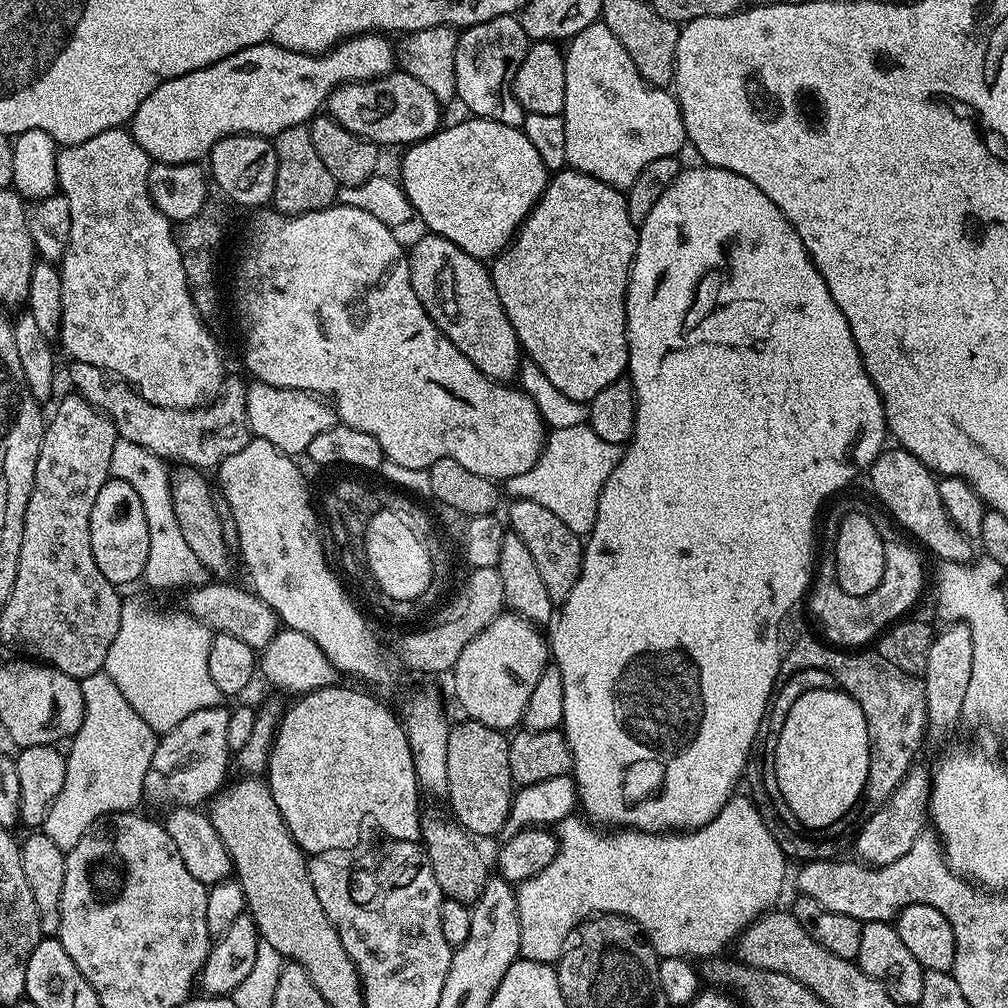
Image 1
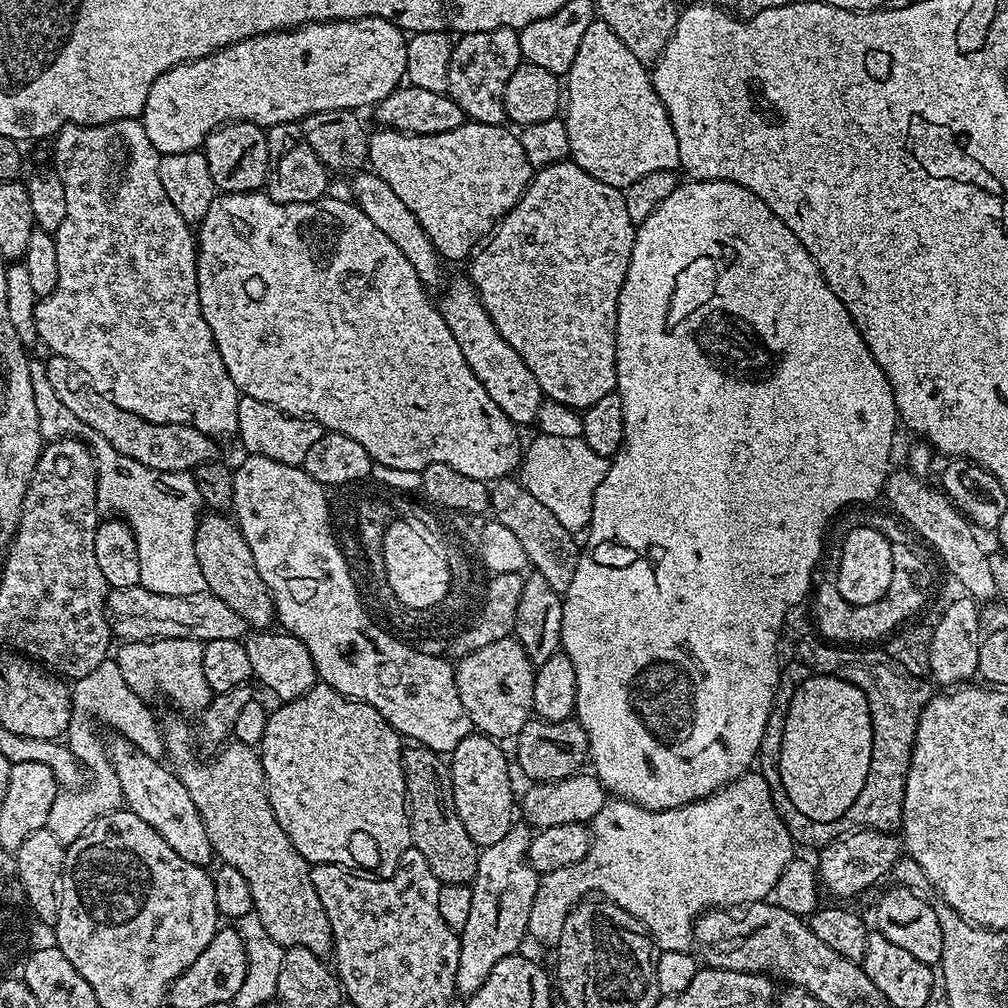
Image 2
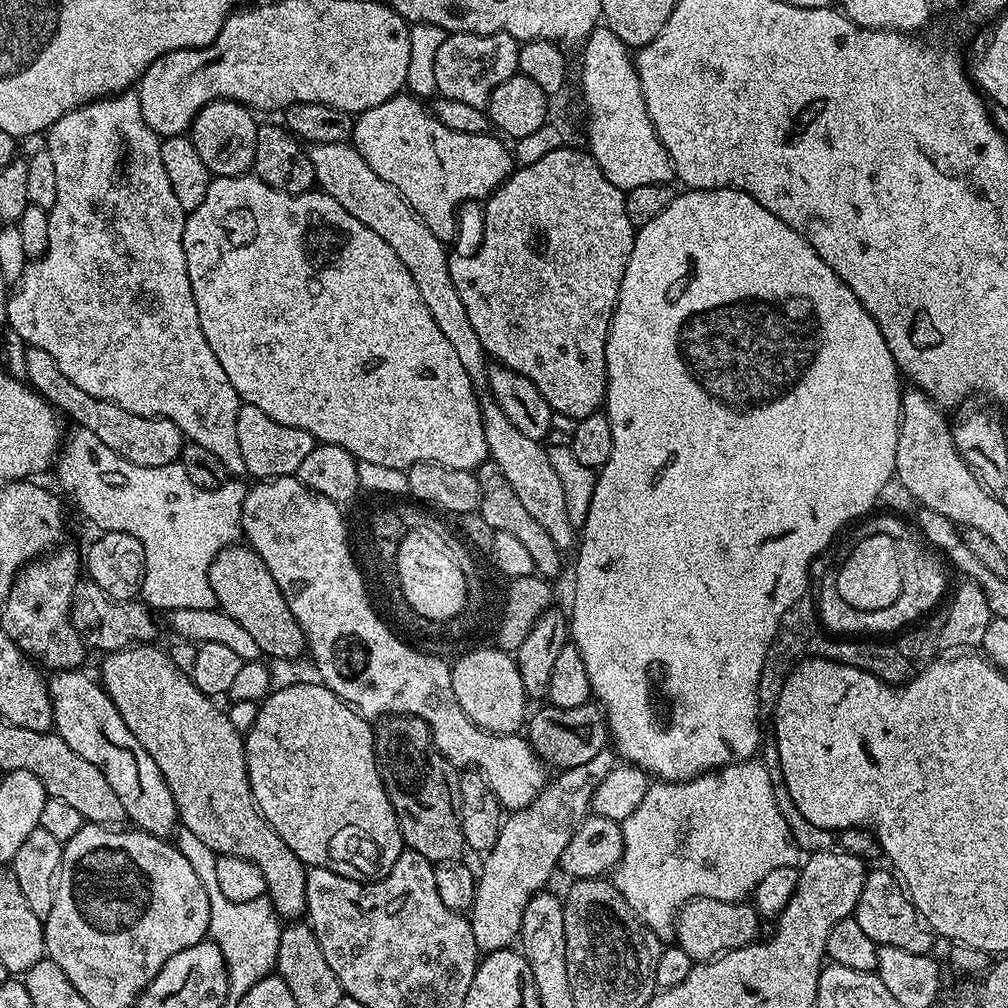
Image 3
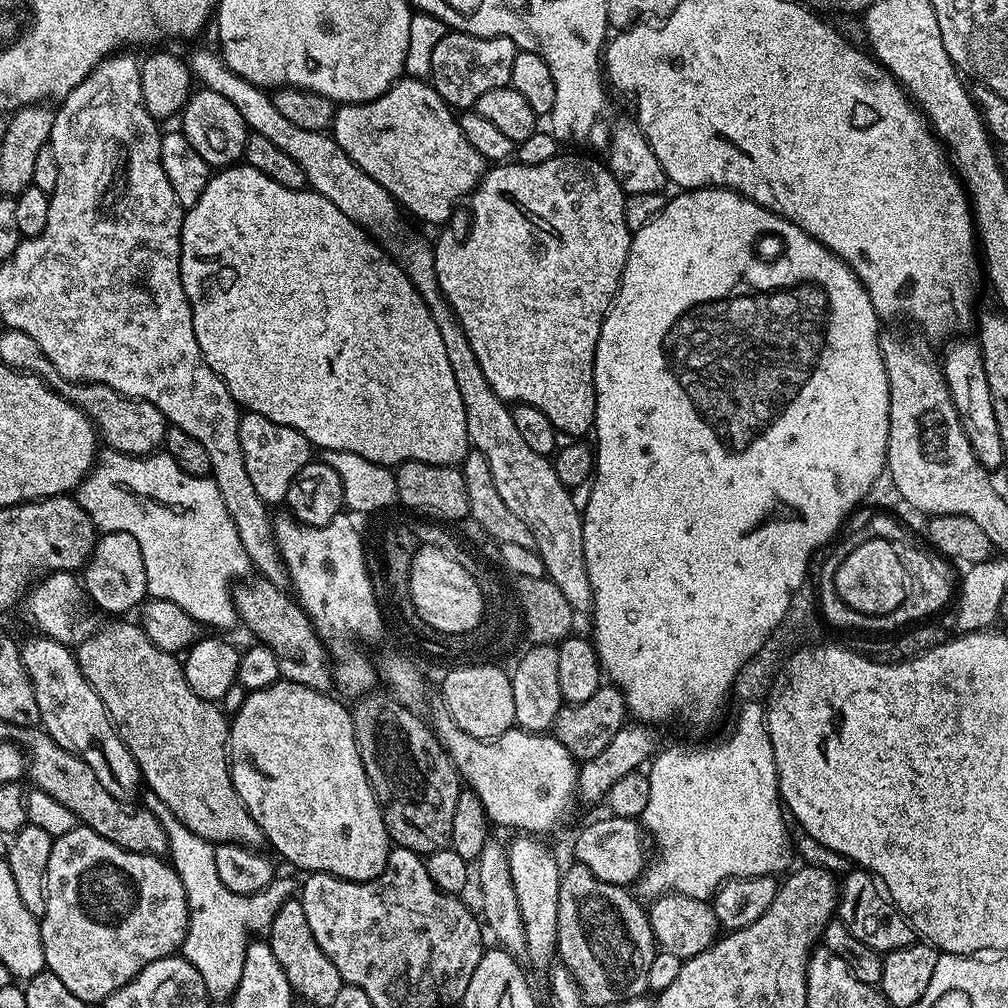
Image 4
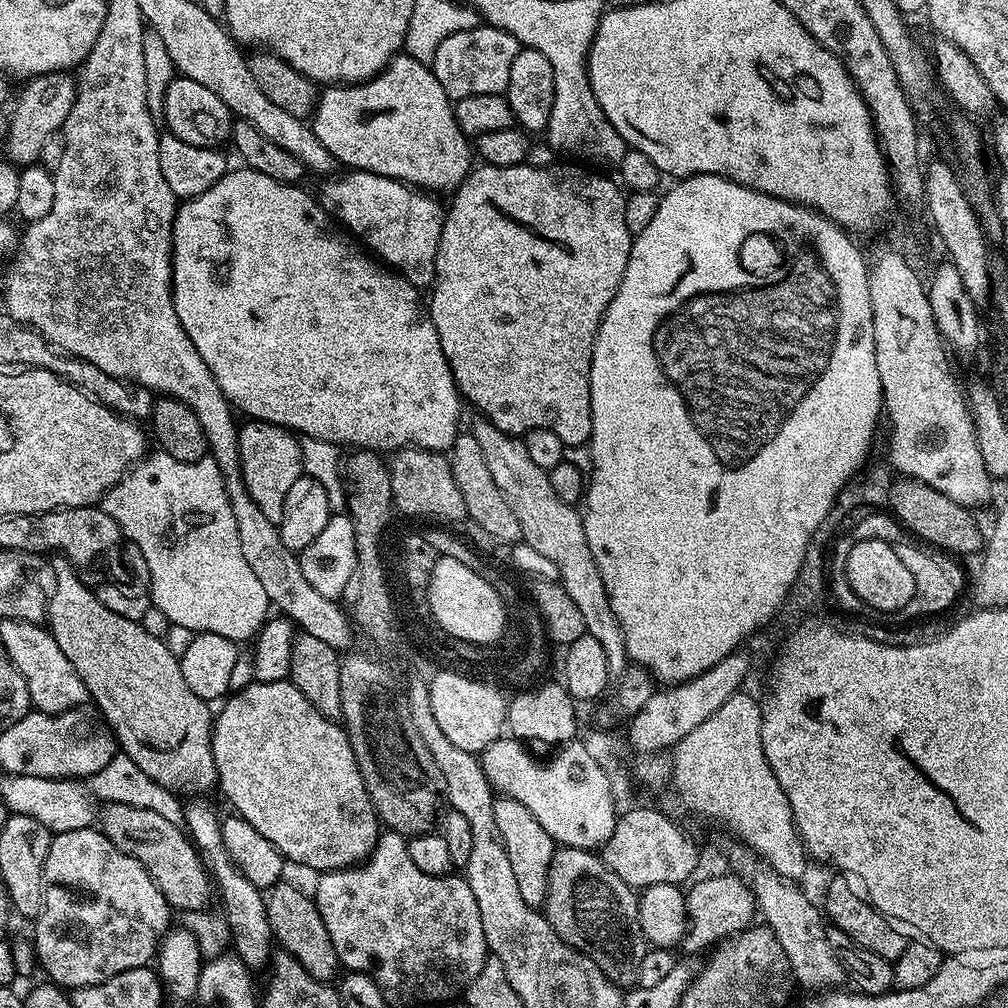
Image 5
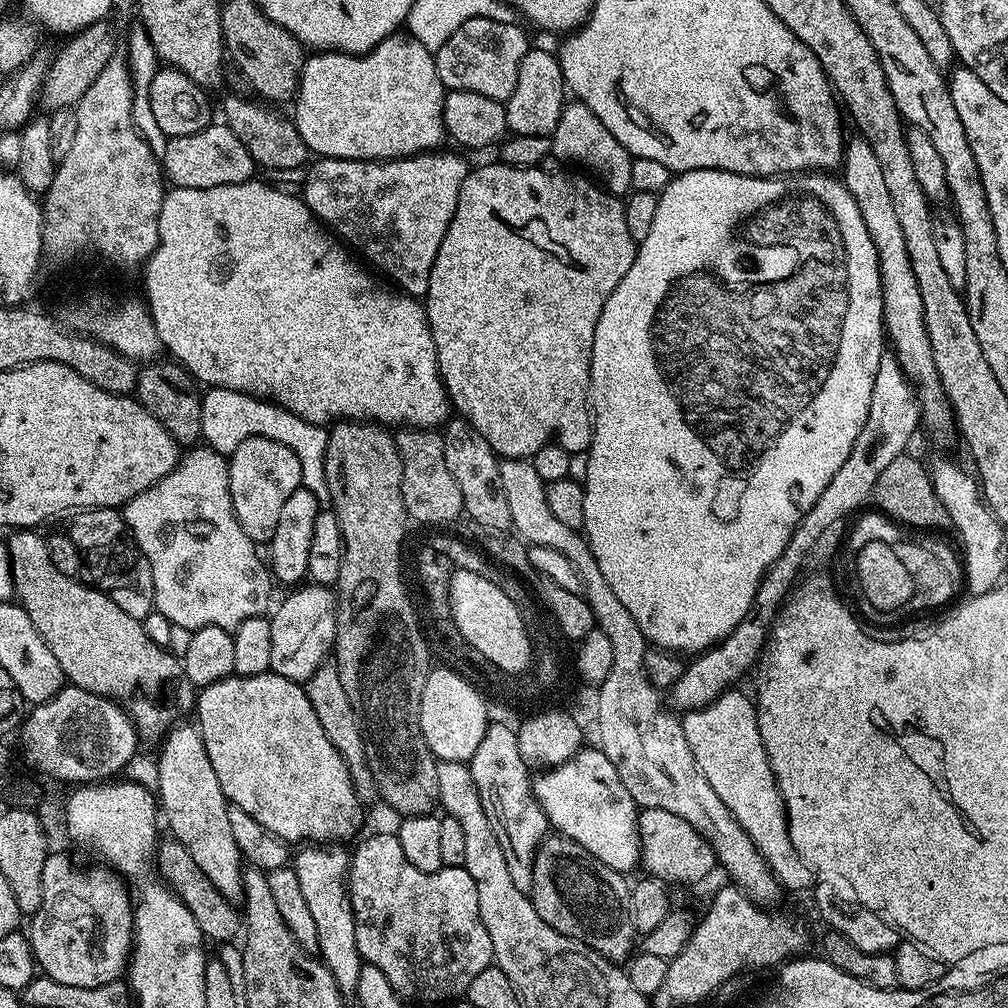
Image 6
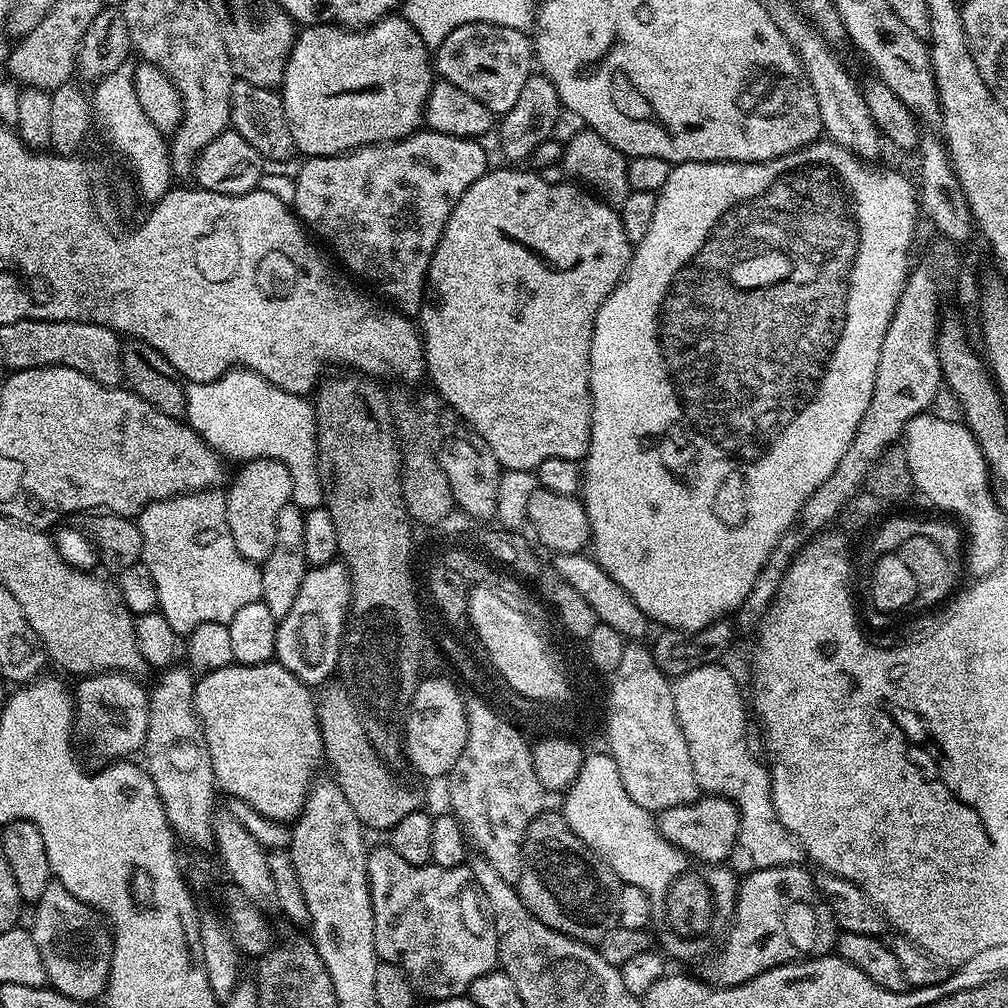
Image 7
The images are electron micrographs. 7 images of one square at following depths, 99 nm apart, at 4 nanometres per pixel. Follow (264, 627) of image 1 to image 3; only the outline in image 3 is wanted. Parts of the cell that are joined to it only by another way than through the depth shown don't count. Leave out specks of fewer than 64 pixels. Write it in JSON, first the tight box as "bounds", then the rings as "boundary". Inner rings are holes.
{"bounds":[72,579,157,654],"boundary":[[[85,579],[76,588],[72,599],[72,624],[89,649],[97,648],[100,654],[117,652],[134,644],[150,644],[157,638],[156,620],[149,605],[135,600],[112,600],[94,581]]]}

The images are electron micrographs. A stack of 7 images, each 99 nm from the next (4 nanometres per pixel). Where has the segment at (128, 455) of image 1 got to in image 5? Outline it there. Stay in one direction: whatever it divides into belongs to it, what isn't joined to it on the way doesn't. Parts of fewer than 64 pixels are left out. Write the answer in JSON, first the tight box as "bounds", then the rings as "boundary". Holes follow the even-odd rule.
{"bounds":[98,450,270,642],"boundary":[[[159,450],[155,451],[139,464],[133,465],[127,475],[104,495],[98,507],[110,514],[110,518],[118,522],[121,533],[127,539],[129,536],[132,539],[129,541],[138,550],[142,550],[142,558],[146,558],[152,579],[151,603],[165,615],[169,625],[181,624],[189,628],[192,634],[222,634],[222,638],[237,642],[251,641],[264,627],[270,616],[266,590],[242,554],[238,526],[225,492],[224,479],[216,460],[211,456],[200,459],[198,463],[186,463]]]}

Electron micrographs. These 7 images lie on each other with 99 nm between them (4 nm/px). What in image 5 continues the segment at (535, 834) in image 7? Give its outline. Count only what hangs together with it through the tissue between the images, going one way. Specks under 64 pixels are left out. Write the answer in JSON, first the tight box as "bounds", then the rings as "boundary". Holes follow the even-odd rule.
{"bounds":[542,847,649,990],"boundary":[[[557,847],[554,858],[550,862],[550,874],[548,875],[548,889],[542,909],[548,917],[550,926],[566,943],[584,952],[621,989],[627,990],[636,984],[638,978],[638,966],[642,966],[642,958],[648,953],[649,943],[644,939],[642,926],[638,918],[638,906],[640,905],[637,893],[614,870],[607,868],[603,859],[595,851],[587,848]]]}

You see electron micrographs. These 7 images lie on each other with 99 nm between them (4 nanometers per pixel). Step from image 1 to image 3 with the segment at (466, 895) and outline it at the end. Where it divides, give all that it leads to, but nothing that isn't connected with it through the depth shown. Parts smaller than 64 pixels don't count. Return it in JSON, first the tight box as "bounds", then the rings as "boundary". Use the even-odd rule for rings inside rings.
{"bounds":[374,716,466,865],"boundary":[[[386,716],[375,725],[374,746],[376,765],[384,783],[390,806],[398,818],[398,830],[404,839],[405,849],[422,854],[433,865],[444,864],[448,860],[460,860],[466,852],[462,822],[460,821],[460,778],[461,773],[436,748],[426,722],[417,716]]]}

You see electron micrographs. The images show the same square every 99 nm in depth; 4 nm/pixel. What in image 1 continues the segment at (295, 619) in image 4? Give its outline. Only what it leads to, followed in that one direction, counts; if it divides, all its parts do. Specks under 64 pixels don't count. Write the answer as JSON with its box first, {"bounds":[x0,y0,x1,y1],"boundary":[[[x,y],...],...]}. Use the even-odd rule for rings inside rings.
{"bounds":[170,466,232,574],"boundary":[[[187,466],[177,467],[170,476],[172,501],[174,502],[174,516],[178,518],[178,526],[182,526],[182,538],[186,538],[186,546],[190,546],[190,550],[194,550],[194,554],[202,562],[202,566],[208,569],[209,573],[216,574],[216,572],[226,571],[231,566],[232,556],[228,553],[231,551],[224,533],[224,517],[221,505],[218,503],[218,500],[218,505],[216,505],[216,500],[212,497],[212,488],[208,485],[208,480],[204,476],[207,475],[201,469]]]}

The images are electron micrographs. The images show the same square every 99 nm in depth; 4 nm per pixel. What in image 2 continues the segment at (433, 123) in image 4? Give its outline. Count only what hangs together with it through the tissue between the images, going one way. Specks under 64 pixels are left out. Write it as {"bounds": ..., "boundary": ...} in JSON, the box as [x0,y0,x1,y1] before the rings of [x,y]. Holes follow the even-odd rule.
{"bounds":[368,122,534,262],"boundary":[[[466,122],[459,132],[433,136],[376,131],[380,132],[373,131],[368,138],[371,171],[406,202],[406,210],[418,218],[438,254],[448,262],[469,259],[473,249],[520,201],[534,175],[519,135],[500,132],[504,130],[498,124]]]}

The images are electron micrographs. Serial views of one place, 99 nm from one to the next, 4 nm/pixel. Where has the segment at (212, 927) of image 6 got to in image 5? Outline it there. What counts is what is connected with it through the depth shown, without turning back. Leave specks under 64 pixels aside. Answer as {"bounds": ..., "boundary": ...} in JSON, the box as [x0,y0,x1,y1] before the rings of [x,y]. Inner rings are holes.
{"bounds":[98,803,213,913],"boundary":[[[105,803],[98,812],[98,828],[118,850],[138,858],[142,866],[154,878],[154,886],[162,890],[162,898],[166,898],[169,908],[177,913],[202,912],[209,906],[208,899],[213,899],[210,888],[210,874],[205,868],[199,853],[193,847],[187,833],[181,825],[162,818],[162,814],[154,814],[154,810],[135,808],[125,804]]]}

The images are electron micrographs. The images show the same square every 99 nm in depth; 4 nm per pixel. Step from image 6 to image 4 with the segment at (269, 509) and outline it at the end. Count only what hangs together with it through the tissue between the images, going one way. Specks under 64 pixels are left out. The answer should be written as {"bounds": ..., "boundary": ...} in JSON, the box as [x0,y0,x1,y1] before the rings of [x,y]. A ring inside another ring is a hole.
{"bounds":[238,411,314,506],"boundary":[[[249,411],[241,415],[238,438],[242,442],[246,474],[250,474],[254,490],[258,490],[258,498],[262,498],[269,506],[275,506],[279,500],[280,503],[287,501],[288,491],[296,482],[298,470],[302,470],[302,466],[306,466],[313,459],[314,449],[308,439],[290,426],[270,422],[270,418],[262,418],[262,414]]]}

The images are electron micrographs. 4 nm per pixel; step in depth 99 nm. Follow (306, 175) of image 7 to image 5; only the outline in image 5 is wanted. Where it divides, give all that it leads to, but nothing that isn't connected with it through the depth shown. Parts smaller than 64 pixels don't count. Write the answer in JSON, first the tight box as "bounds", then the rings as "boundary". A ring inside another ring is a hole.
{"bounds":[318,170,445,289],"boundary":[[[344,170],[341,176],[336,175],[329,175],[325,179],[329,180],[318,191],[324,211],[333,221],[343,225],[373,257],[379,258],[415,288],[431,289],[432,279],[436,277],[438,242],[442,238],[445,205],[440,205],[436,201],[439,199],[423,188],[414,188],[411,184],[386,178],[382,174]]]}

